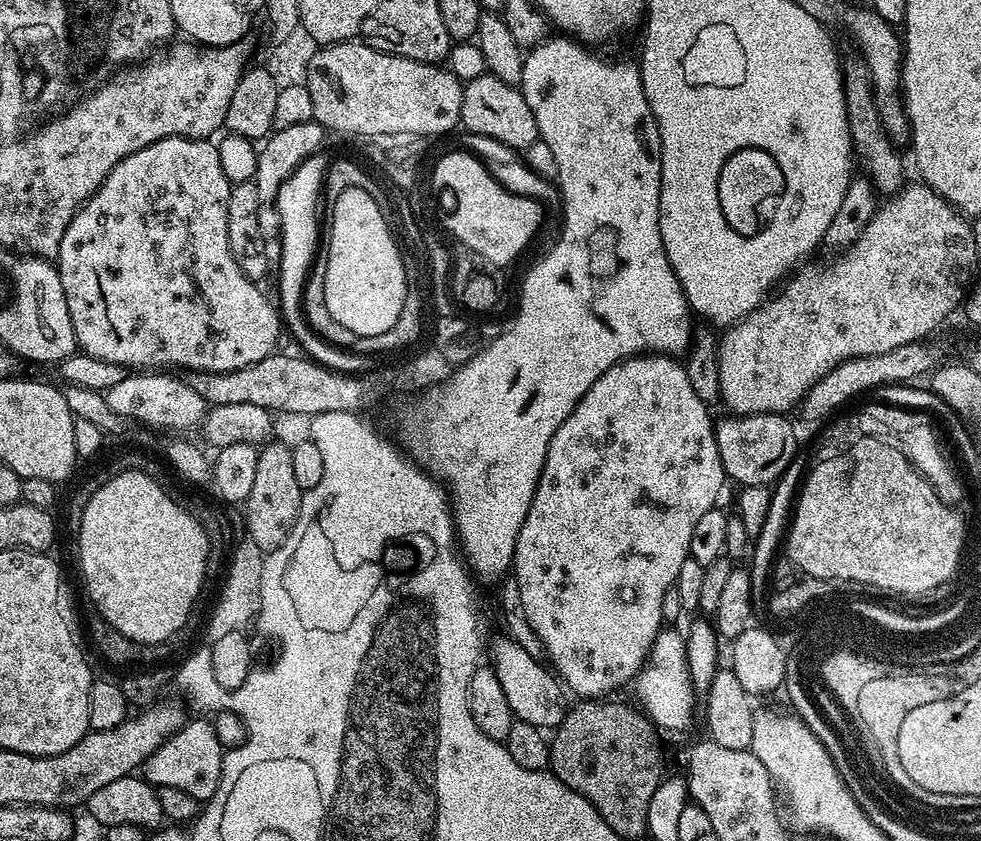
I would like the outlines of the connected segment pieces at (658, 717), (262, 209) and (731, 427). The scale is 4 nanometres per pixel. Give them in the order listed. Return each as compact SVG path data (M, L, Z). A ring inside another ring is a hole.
M662 630L652 644L652 653L644 661L636 679L630 684L636 691L635 703L641 712L650 717L657 729L680 732L692 724L692 711L698 708L698 693L692 686L688 663L686 662L685 633Z
M311 120L310 122L298 122L298 126L277 128L259 145L254 179L258 190L258 226L265 242L275 241L280 235L280 216L276 209L278 190L302 162L324 148L322 147L324 136L326 137L326 129L321 124L317 124L315 120Z
M778 412L725 417L714 424L725 477L729 481L737 480L740 486L772 486L796 456L796 428L788 421L789 417Z

